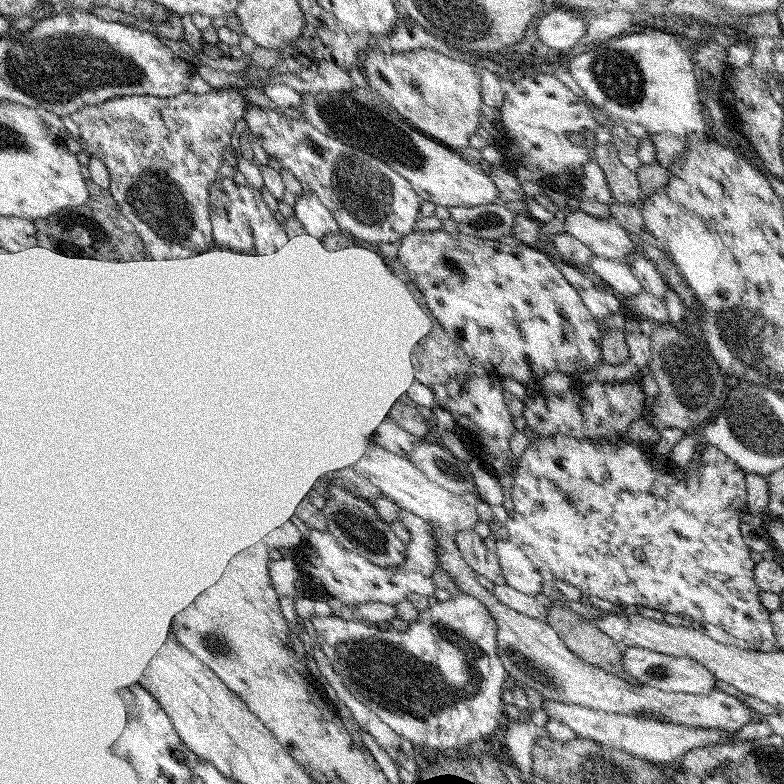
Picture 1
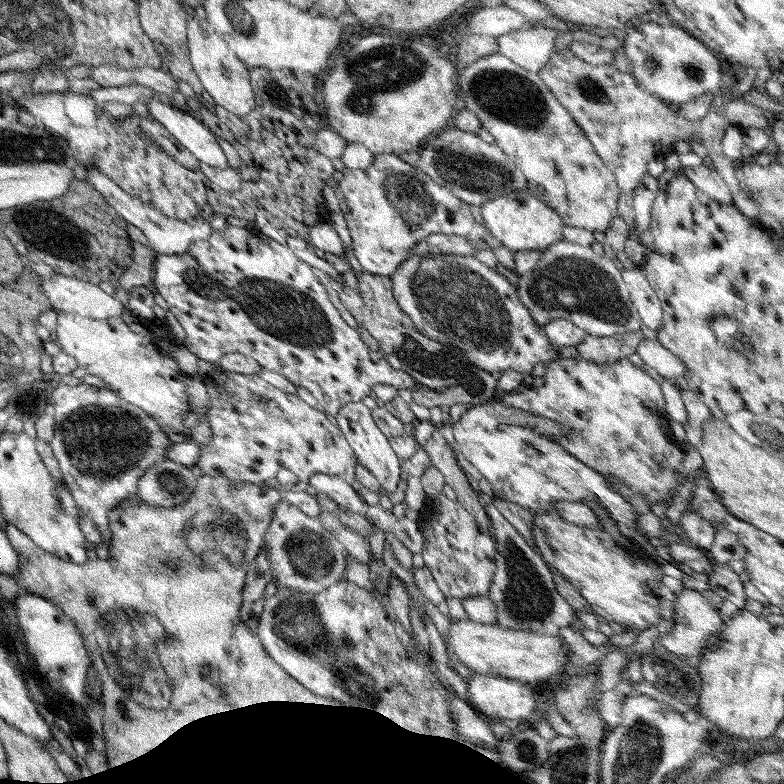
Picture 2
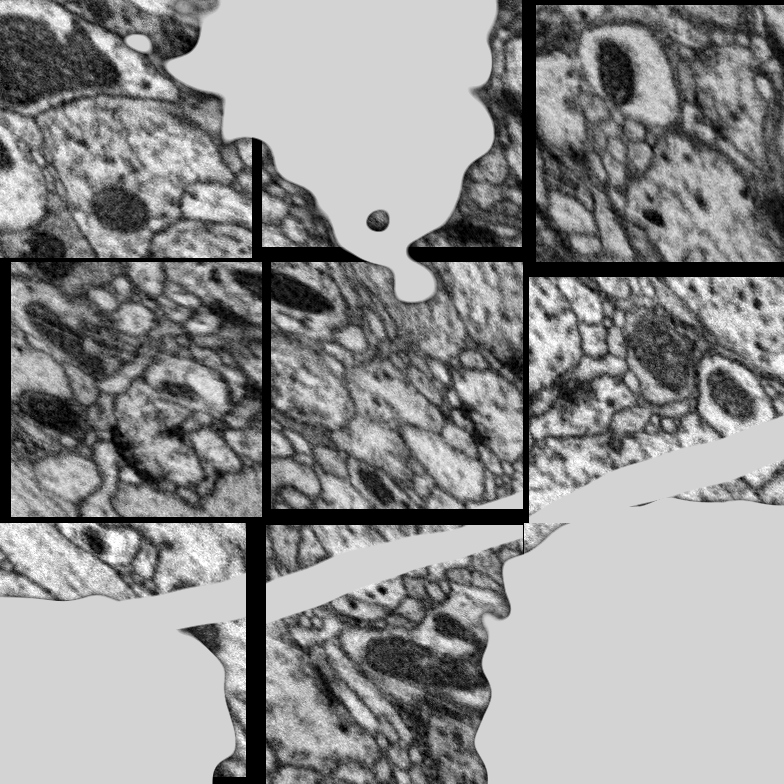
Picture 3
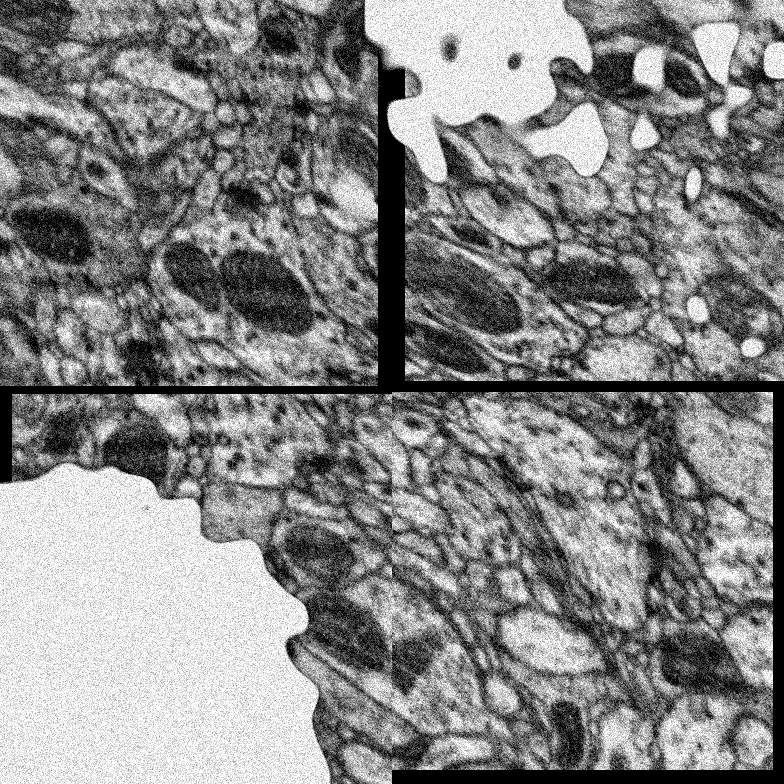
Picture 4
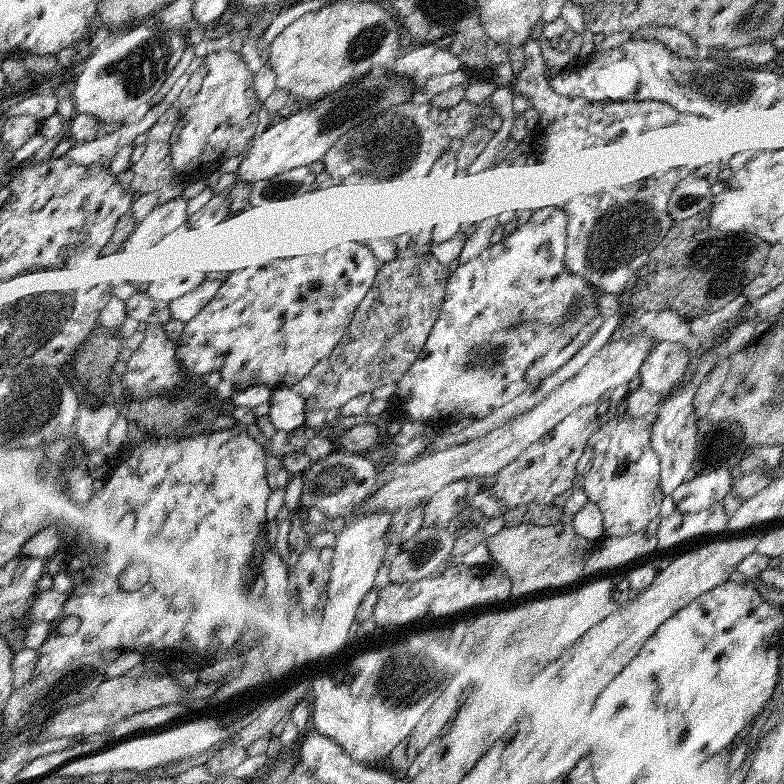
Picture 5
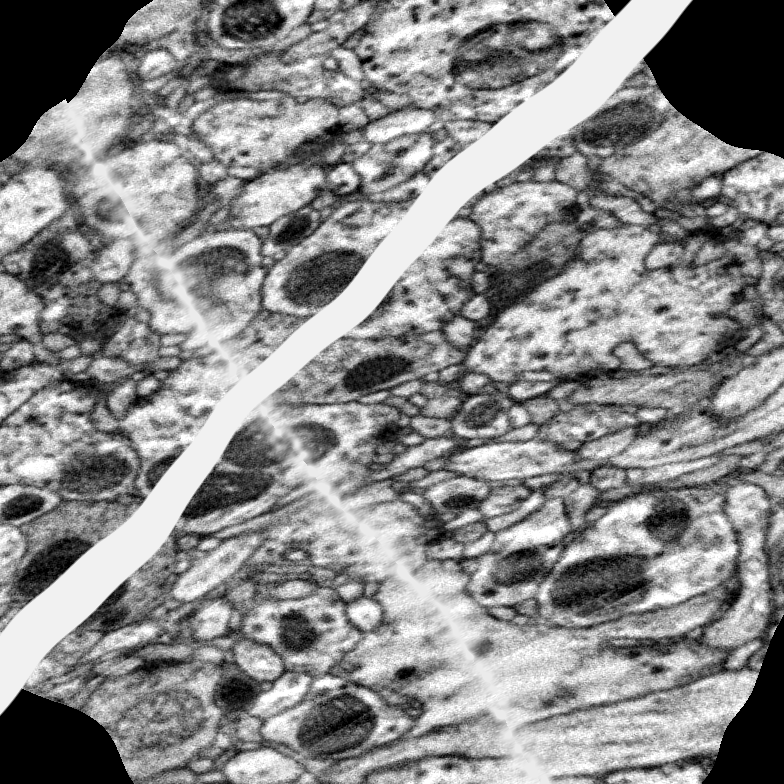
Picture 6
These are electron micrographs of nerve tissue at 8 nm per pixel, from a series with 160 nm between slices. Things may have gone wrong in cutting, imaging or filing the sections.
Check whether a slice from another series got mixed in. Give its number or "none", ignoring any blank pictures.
none

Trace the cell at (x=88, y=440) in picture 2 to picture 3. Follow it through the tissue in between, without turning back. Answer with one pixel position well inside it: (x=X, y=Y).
(x=138, y=409)

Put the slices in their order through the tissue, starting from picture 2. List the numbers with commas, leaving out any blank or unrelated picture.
2, 4, 6, 5, 1, 3

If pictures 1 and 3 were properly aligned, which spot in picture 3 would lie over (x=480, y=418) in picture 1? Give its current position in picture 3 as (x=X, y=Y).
(x=487, y=402)

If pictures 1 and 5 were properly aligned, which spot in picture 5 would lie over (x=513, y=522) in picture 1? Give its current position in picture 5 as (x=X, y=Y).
(x=269, y=531)

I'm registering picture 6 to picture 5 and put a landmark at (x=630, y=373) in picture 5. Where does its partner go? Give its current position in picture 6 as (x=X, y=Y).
(x=230, y=571)

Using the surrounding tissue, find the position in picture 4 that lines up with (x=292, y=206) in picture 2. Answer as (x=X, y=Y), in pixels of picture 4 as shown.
(x=267, y=144)

